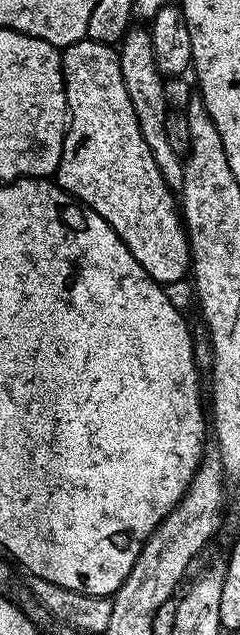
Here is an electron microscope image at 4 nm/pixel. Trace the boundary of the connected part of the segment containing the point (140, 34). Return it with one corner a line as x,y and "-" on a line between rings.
141,25
130,26
125,38
119,44
119,65
123,73
123,85
127,85
127,97
131,97
131,109
135,109
135,121
139,121
139,133
143,133
143,141
147,141
147,149
151,149
151,157
155,157
155,165
163,173
167,185
180,189
183,185
185,165
182,156
171,149
167,141
166,118
169,111
163,97
165,79
155,65
155,49
148,30

